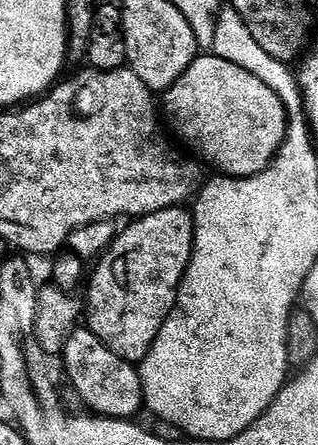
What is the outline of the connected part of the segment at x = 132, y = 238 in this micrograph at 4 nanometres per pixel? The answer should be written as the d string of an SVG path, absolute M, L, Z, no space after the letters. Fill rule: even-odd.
M183 206L145 214L141 218L128 221L120 229L111 245L94 263L95 271L91 274L87 302L85 298L86 325L102 340L105 348L109 348L109 352L117 352L117 356L121 356L121 360L126 362L138 364L143 361L149 348L153 348L153 340L157 340L157 332L161 332L165 320L173 312L194 243L195 216L190 209Z

